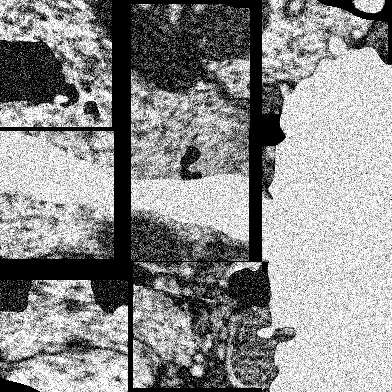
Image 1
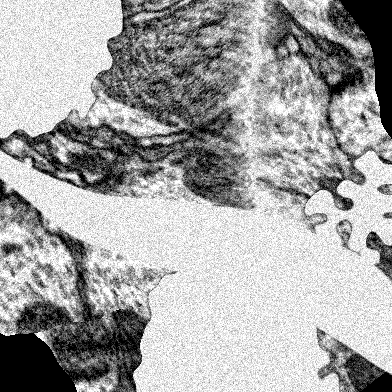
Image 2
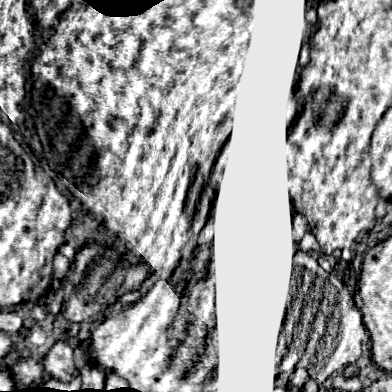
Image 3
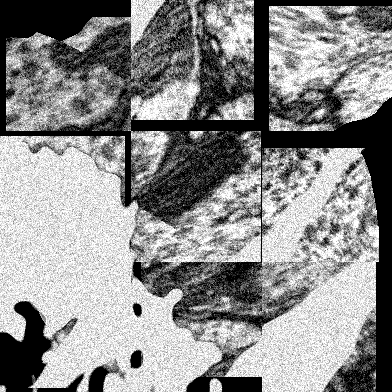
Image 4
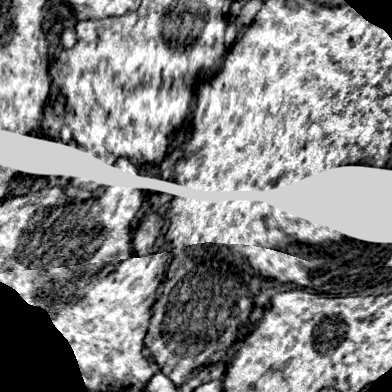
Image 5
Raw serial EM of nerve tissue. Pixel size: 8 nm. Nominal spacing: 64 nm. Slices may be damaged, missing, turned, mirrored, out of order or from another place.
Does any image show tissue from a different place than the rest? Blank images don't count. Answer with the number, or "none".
none

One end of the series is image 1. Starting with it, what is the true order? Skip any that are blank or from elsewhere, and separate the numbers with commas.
1, 2, 3, 4, 5

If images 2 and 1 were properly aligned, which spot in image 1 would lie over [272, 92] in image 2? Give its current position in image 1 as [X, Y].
[192, 325]

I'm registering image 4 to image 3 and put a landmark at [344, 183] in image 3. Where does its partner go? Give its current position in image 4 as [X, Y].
[321, 53]

